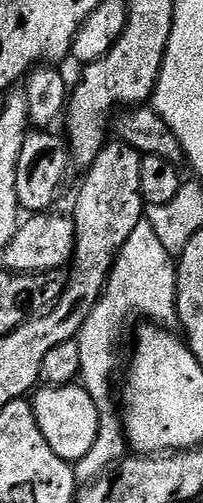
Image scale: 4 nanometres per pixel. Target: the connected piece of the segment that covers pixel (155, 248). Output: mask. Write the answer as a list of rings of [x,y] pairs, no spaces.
[[[147,219],[137,222],[133,234],[129,234],[125,246],[115,258],[111,277],[107,279],[107,284],[103,288],[102,298],[97,302],[93,314],[89,314],[77,337],[81,350],[81,384],[87,389],[99,411],[97,440],[90,447],[89,454],[85,454],[85,458],[74,461],[73,464],[75,478],[80,485],[91,483],[95,477],[114,468],[128,455],[127,433],[123,431],[117,404],[115,412],[115,404],[111,401],[111,379],[115,376],[115,363],[119,360],[115,351],[119,348],[123,327],[130,316],[143,316],[139,318],[146,318],[160,326],[171,326],[176,323],[176,275],[176,261],[167,253],[165,246],[161,246],[153,226],[149,226]]]

